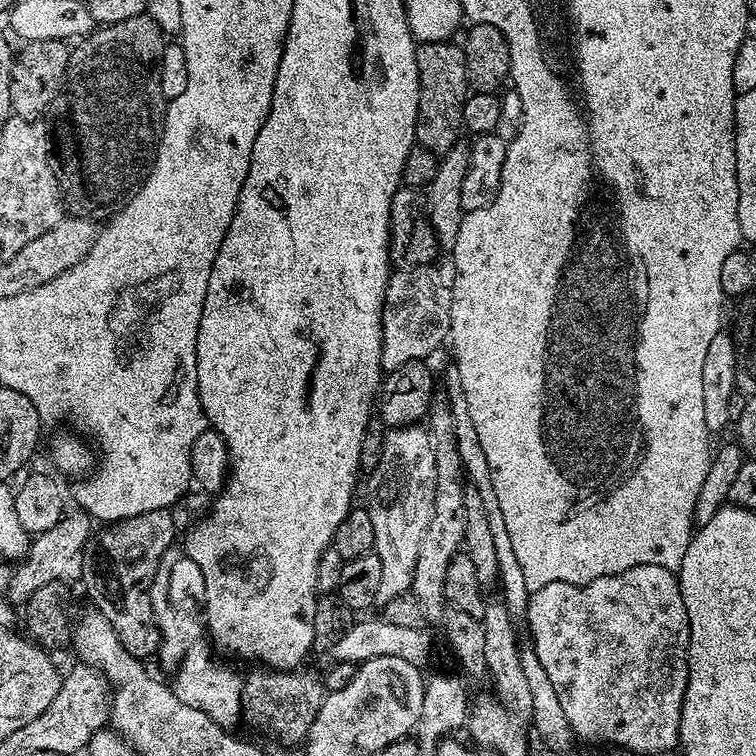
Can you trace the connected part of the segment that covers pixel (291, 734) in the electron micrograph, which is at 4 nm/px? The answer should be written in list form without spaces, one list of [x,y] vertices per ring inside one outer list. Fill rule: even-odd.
[[[267,666],[257,669],[257,672],[243,677],[243,719],[284,744],[296,744],[299,740],[301,743],[307,737],[314,718],[318,718],[318,710],[324,701],[326,689],[323,679],[305,670],[277,670]]]

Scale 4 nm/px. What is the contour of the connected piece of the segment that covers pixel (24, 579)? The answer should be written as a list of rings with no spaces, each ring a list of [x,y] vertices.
[[[83,510],[72,511],[65,511],[64,516],[58,522],[58,526],[50,526],[50,530],[39,533],[31,541],[28,555],[24,557],[22,562],[15,565],[16,573],[8,580],[6,595],[9,604],[23,606],[34,594],[34,590],[42,590],[42,586],[63,581],[63,576],[71,574],[76,559],[79,556],[81,559],[82,553],[94,532],[94,521],[87,512]]]

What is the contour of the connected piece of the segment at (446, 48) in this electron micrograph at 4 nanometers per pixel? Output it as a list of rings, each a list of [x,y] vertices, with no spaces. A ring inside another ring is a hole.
[[[447,40],[421,43],[416,49],[416,61],[420,83],[416,144],[437,154],[447,154],[451,148],[457,147],[459,140],[456,139],[462,133],[464,122],[464,103],[470,95],[464,50],[459,43]]]

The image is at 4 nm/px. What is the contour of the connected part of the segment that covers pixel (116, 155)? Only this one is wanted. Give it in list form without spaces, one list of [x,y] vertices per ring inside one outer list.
[[[148,15],[126,18],[126,22],[114,22],[97,27],[91,34],[83,37],[79,41],[77,48],[71,49],[64,75],[64,83],[60,86],[58,103],[55,105],[54,112],[60,117],[56,120],[56,128],[60,131],[58,136],[58,175],[60,178],[60,195],[64,201],[65,209],[73,216],[85,216],[87,220],[93,222],[104,222],[116,215],[129,200],[132,199],[143,184],[148,171],[152,169],[152,161],[156,158],[156,148],[160,145],[160,136],[164,132],[164,109],[166,101],[162,94],[162,82],[160,81],[160,59],[164,53],[166,34],[154,22],[154,18]]]

